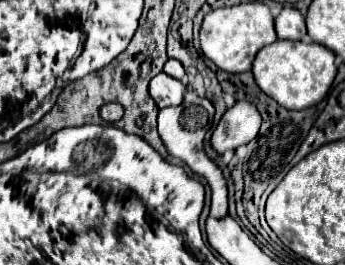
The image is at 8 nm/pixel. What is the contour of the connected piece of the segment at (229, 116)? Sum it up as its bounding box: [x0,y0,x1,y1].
[212,100,262,154]

